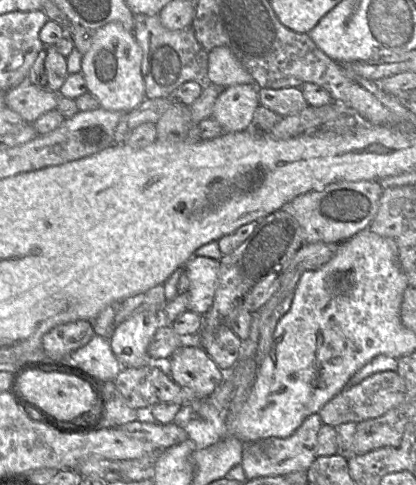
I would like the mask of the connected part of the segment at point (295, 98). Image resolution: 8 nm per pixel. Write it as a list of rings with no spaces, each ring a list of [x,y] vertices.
[[[302,87],[258,88],[260,105],[276,112],[282,117],[300,113],[309,107]]]

